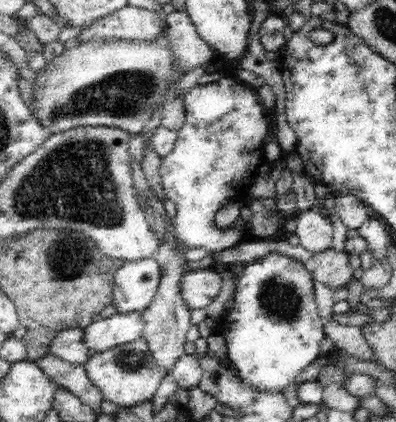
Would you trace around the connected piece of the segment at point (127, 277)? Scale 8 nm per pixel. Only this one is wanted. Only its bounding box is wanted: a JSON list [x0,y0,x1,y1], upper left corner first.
[113,259,162,313]

